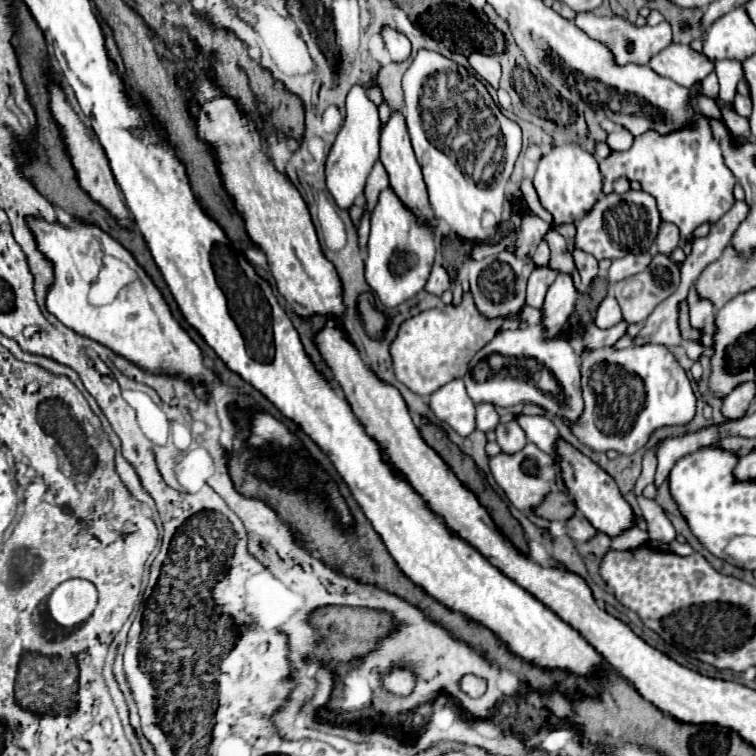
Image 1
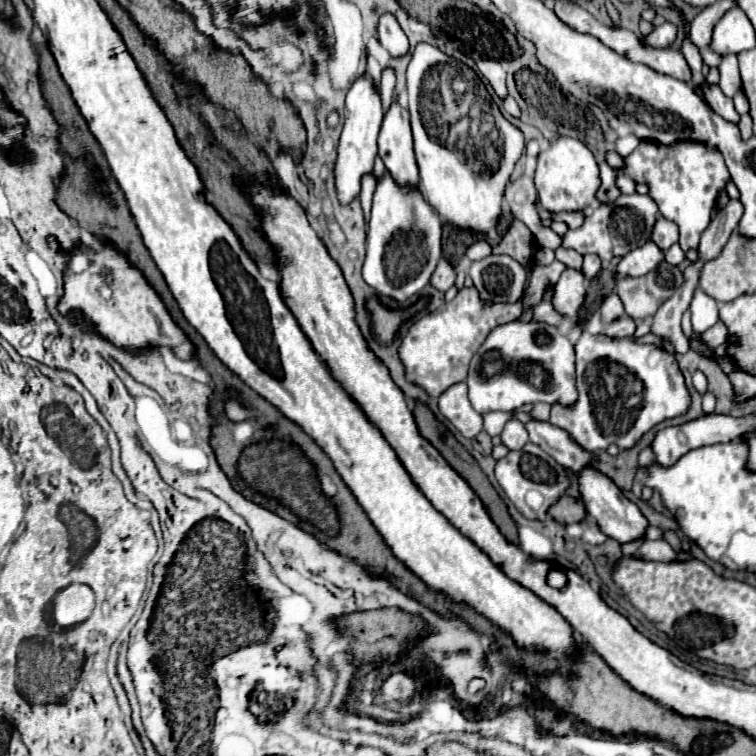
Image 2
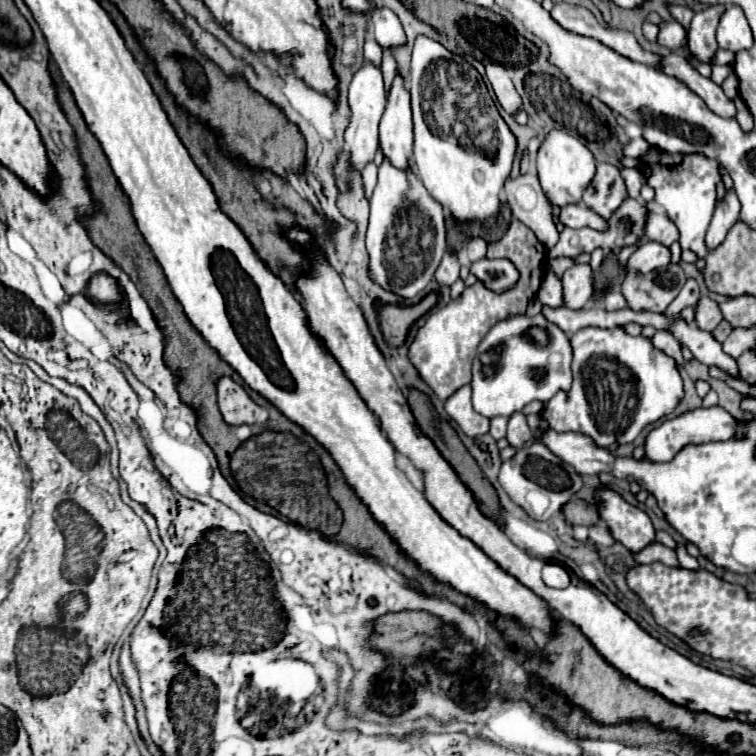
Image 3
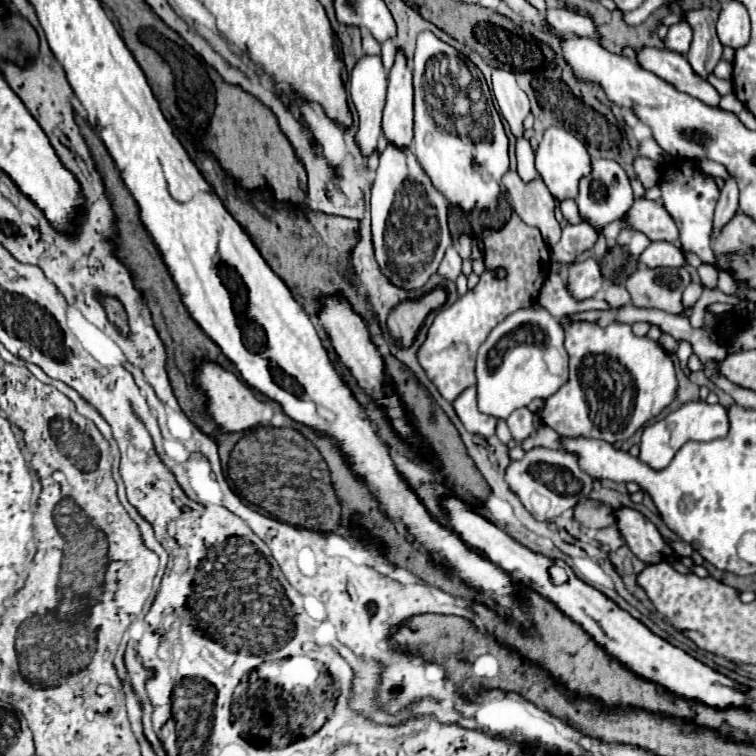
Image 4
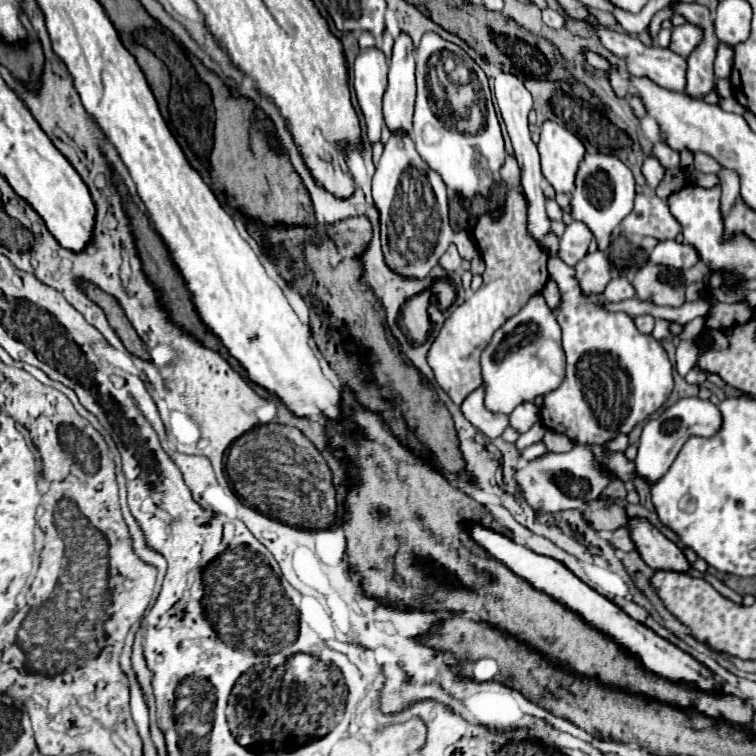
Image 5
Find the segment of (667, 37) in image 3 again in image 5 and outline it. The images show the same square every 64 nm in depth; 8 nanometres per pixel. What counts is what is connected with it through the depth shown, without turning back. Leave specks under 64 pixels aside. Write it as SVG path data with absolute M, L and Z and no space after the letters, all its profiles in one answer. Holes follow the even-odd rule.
M686 22L682 26L672 28L672 40L670 40L670 50L688 58L688 54L694 50L694 46L702 40L702 32L700 28L696 28L694 24Z

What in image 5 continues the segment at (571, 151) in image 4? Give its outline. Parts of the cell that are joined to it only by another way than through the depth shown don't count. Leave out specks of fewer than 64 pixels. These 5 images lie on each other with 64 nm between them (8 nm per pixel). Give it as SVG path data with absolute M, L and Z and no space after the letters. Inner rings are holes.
M544 122L540 130L540 168L556 192L572 194L574 180L584 160L584 144L562 124Z

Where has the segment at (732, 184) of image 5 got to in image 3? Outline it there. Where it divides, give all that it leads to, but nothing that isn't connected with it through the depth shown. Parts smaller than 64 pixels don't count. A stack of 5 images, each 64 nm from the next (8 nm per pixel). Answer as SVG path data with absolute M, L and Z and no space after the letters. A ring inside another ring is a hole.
M728 192L716 206L714 210L714 216L712 216L712 222L710 222L710 228L706 232L706 248L708 250L714 250L718 248L728 230L738 222L740 218L740 202L738 202L738 196L734 192Z

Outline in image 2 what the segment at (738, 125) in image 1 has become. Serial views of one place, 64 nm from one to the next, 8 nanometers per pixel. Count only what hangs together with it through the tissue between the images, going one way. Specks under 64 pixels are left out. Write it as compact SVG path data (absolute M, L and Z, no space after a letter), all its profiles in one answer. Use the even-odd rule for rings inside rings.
M704 86L704 96L708 100L708 106L716 114L720 114L724 120L728 120L732 124L738 124L740 122L740 114L736 112L736 108L732 104L732 98L726 98L718 86L712 86L712 88Z

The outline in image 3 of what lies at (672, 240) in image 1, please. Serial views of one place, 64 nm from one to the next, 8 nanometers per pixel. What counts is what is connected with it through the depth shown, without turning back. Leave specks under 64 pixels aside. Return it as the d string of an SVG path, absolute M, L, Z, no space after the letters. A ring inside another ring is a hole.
M652 208L648 212L648 222L646 222L646 234L650 240L660 242L664 246L670 246L672 242L678 240L678 228L672 220L668 220L668 216L664 216L662 210Z

